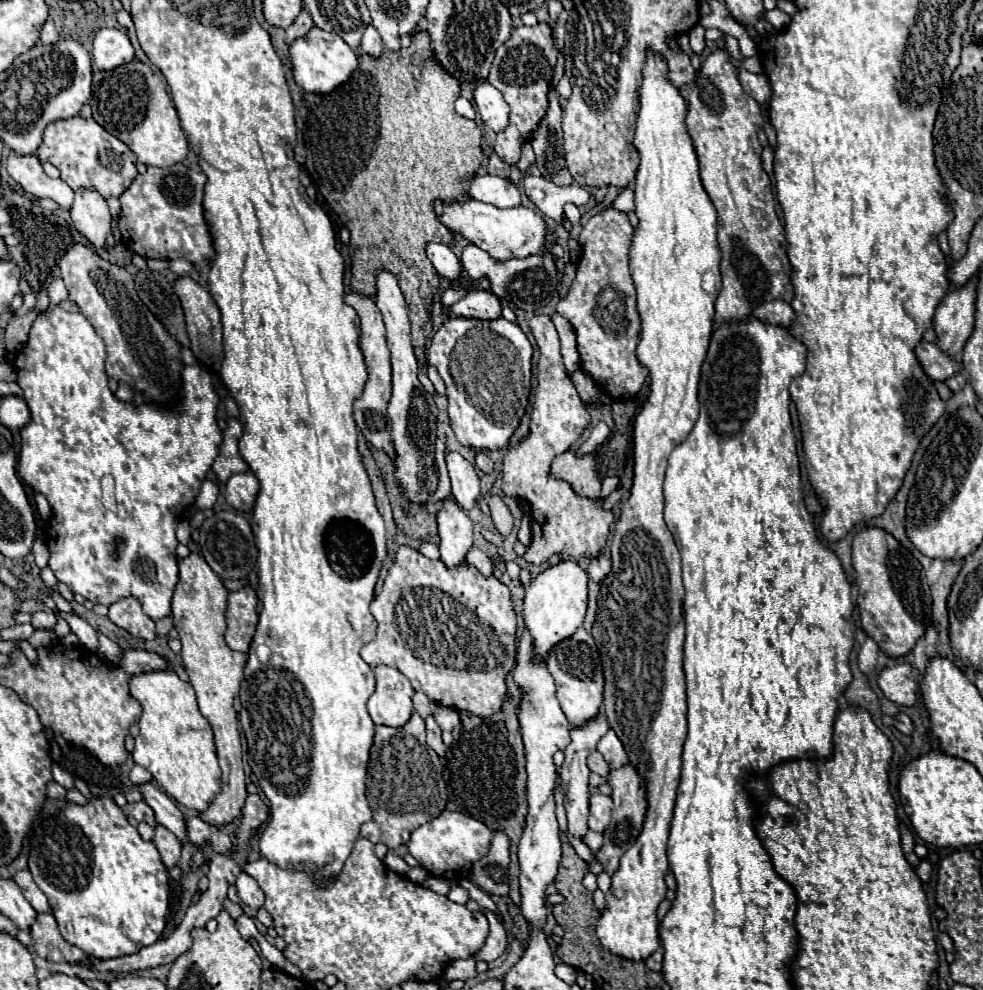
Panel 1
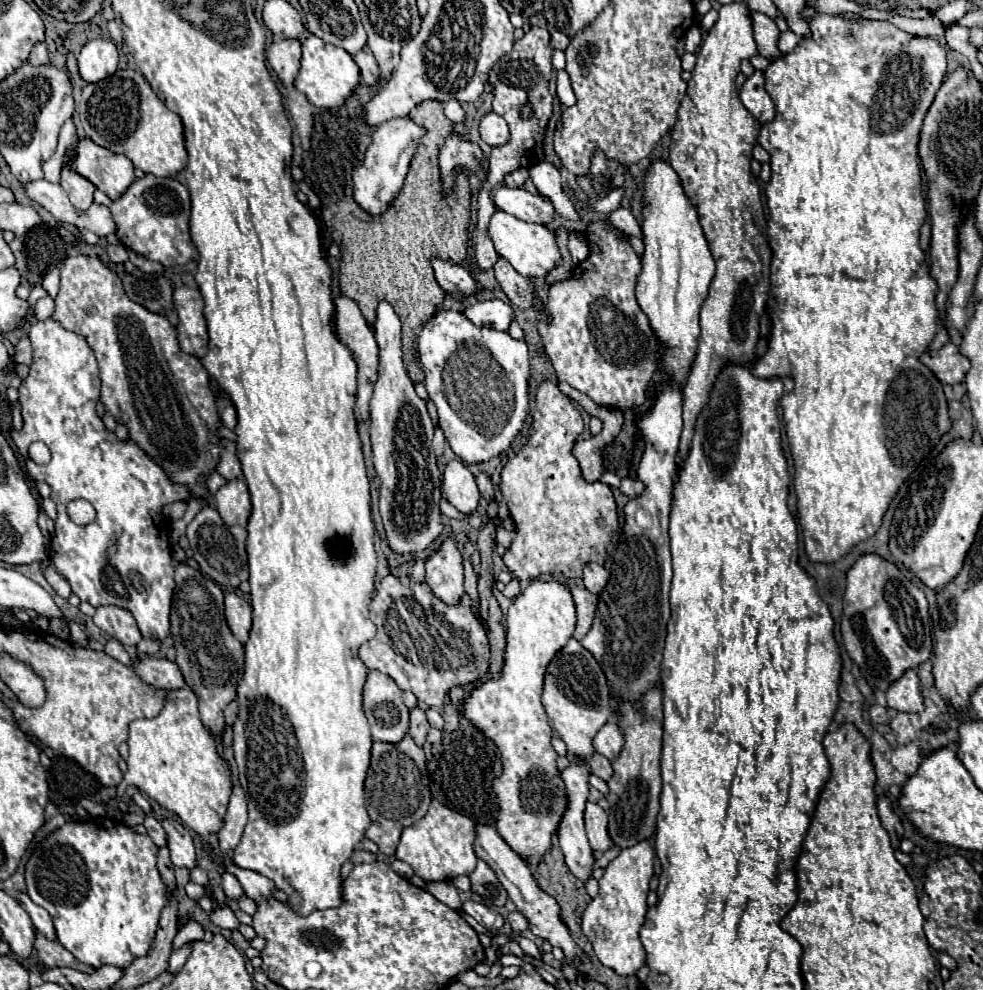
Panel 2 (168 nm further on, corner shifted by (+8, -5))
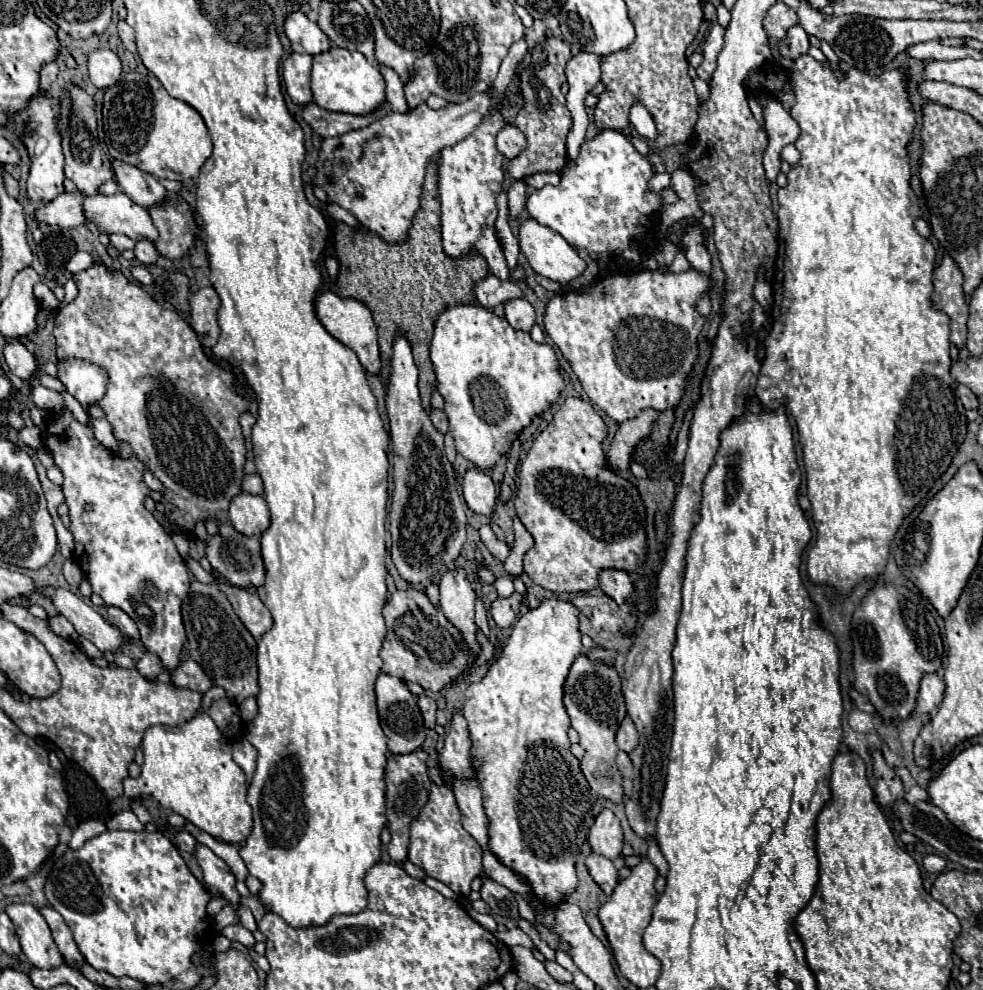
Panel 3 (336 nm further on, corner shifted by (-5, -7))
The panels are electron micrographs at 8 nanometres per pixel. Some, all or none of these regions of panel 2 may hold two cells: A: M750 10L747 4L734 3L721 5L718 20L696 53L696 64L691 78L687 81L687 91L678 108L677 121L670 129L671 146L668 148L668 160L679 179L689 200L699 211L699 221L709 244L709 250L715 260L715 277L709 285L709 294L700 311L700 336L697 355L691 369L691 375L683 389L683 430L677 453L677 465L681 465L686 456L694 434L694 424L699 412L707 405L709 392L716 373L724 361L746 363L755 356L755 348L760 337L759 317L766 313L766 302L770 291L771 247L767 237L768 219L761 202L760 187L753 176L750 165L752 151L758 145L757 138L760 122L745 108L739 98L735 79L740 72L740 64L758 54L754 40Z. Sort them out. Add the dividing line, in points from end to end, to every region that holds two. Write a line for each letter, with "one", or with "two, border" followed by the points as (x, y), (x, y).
A: one

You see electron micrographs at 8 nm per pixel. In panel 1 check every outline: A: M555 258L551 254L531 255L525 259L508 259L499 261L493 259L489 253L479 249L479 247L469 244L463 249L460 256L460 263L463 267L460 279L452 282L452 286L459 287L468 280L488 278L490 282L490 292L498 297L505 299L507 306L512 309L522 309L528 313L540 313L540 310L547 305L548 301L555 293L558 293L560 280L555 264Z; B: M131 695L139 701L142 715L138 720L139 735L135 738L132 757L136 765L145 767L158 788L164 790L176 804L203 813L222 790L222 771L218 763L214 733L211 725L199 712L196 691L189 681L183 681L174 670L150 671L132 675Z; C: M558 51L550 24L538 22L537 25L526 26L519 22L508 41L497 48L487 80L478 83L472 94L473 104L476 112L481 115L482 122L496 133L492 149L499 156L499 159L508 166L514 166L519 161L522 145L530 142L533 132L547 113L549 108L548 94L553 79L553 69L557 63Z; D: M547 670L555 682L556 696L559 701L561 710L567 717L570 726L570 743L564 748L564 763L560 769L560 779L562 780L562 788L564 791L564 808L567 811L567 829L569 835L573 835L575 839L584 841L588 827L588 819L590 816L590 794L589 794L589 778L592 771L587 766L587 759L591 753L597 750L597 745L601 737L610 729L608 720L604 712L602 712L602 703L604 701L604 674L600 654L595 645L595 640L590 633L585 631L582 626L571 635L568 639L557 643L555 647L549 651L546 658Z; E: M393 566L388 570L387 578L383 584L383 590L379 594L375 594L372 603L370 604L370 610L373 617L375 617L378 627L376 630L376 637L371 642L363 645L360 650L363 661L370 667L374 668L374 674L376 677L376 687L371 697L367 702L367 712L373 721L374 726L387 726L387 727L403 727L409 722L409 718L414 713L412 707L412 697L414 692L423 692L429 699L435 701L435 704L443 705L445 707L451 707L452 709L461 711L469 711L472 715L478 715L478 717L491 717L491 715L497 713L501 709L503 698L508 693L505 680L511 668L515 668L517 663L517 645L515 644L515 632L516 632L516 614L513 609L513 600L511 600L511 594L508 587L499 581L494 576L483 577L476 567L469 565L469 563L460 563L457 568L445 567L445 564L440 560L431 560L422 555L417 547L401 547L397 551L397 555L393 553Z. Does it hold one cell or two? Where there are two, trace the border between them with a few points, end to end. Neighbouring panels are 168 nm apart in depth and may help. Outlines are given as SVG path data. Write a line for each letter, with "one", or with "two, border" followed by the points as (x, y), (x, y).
A: one
B: one
C: two, border (485, 81), (488, 81), (500, 93), (509, 108), (508, 123), (496, 134)
D: two, border (601, 712), (581, 726), (570, 728)
E: two, border (373, 667), (381, 663), (393, 666), (409, 681), (414, 691)

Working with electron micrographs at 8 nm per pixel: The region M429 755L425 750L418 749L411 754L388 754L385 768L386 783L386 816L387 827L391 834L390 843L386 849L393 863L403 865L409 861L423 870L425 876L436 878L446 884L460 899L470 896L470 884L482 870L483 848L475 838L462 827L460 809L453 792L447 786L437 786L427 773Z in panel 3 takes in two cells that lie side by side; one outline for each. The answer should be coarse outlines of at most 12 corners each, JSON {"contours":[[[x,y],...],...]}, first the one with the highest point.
{"contours":[[[388,754],[386,849],[407,861],[410,824],[426,806],[429,755]],[[447,786],[410,824],[407,861],[460,899],[483,848]]]}

